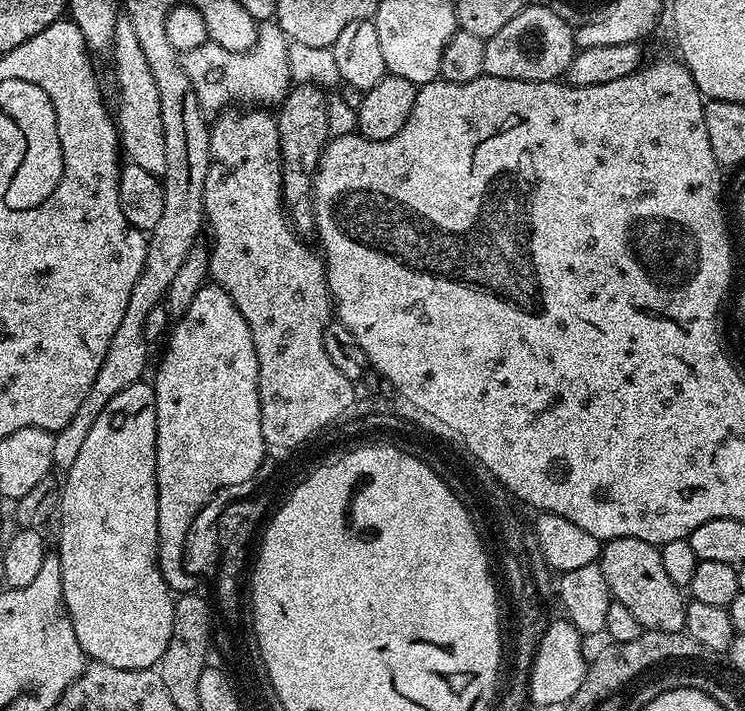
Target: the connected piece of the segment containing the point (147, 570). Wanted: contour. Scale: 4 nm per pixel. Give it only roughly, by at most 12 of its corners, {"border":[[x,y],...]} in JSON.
{"border":[[126,386],[62,480],[62,594],[89,661],[156,668],[156,390]]}

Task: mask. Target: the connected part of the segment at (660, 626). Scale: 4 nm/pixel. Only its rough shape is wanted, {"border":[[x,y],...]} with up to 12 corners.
{"border":[[614,538],[598,561],[641,629],[682,632],[686,596],[660,548]]}

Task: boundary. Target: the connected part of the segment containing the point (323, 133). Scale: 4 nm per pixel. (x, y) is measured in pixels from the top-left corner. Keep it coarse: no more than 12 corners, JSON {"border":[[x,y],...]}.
{"border":[[296,84],[276,125],[289,221],[315,233],[312,177],[330,135],[329,97]]}

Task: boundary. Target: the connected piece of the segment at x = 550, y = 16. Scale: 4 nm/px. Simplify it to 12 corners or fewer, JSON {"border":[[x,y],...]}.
{"border":[[532,2],[487,40],[487,75],[560,80],[572,25]]}

